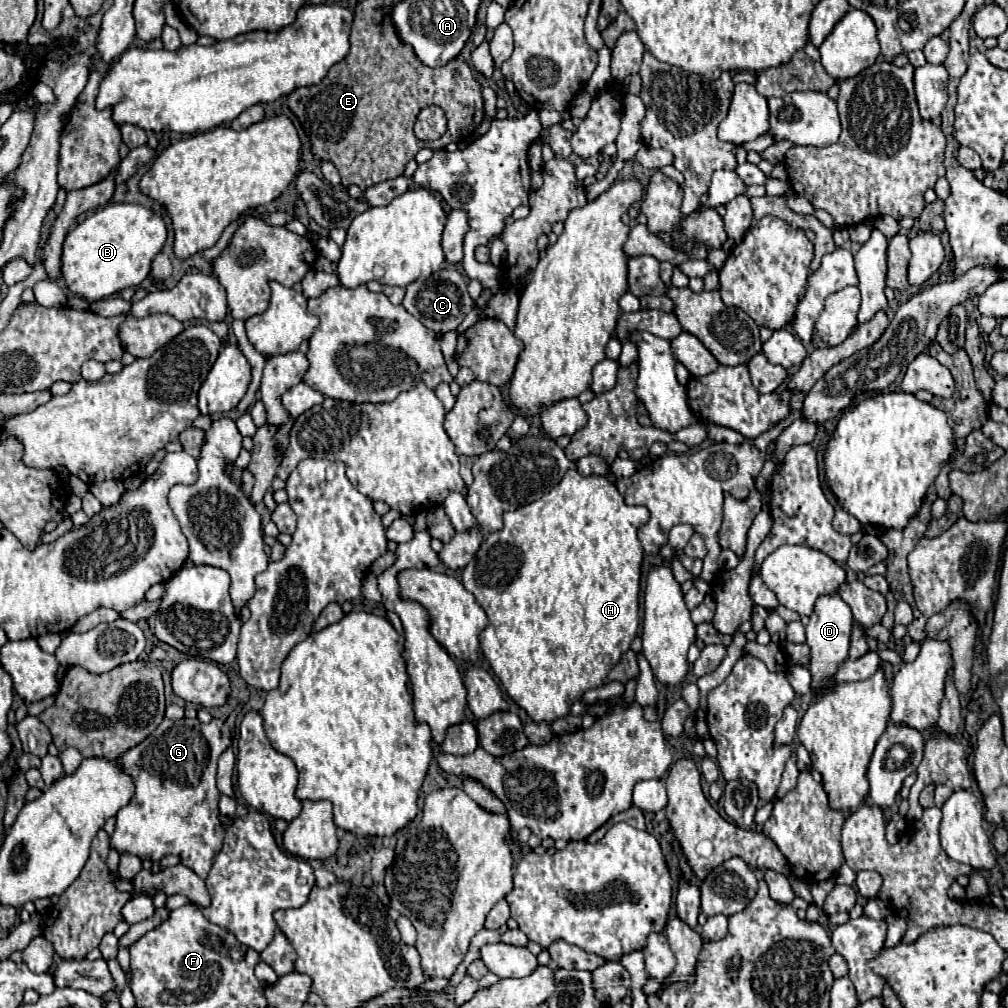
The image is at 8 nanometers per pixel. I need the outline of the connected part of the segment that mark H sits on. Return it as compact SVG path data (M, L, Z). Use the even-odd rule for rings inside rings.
M568 471L564 479L552 487L542 499L528 503L524 507L518 507L516 511L508 511L504 515L504 527L500 531L494 531L486 535L484 543L480 545L474 559L464 567L462 571L462 585L476 597L478 605L488 615L488 627L480 633L480 651L488 659L494 675L500 679L502 687L506 689L508 697L528 713L528 717L534 723L548 723L552 725L554 719L562 719L570 715L572 703L580 701L586 691L604 687L608 683L608 671L620 661L624 651L630 649L630 643L634 641L640 617L638 617L638 593L640 593L640 563L642 563L642 545L636 537L636 531L640 525L648 521L648 509L646 507L628 507L618 493L618 489L606 481L606 477L584 477L578 471Z

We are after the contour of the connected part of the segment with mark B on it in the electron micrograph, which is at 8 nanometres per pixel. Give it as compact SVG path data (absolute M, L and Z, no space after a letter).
M110 203L78 223L64 241L62 277L70 291L88 301L116 295L126 287L140 285L154 257L166 243L166 223L160 213L134 203Z

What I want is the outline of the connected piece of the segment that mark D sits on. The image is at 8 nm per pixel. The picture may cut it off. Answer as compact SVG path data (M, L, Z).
M820 595L814 605L814 613L806 625L806 643L810 645L810 673L812 673L812 689L820 687L826 691L834 685L832 675L836 667L848 657L848 643L850 643L850 629L852 629L852 611L840 599L840 595Z

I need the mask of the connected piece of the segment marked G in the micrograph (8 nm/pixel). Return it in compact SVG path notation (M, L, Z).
M164 719L148 739L140 745L128 749L120 761L124 771L132 775L136 783L136 793L132 801L122 807L116 815L116 829L110 837L110 845L116 847L120 853L134 853L140 859L160 861L166 855L180 855L182 865L190 867L198 877L206 879L212 857L222 847L222 837L226 827L220 821L218 799L220 791L216 787L216 763L220 753L230 745L230 729L222 719L212 719L208 725L200 723L198 719Z

